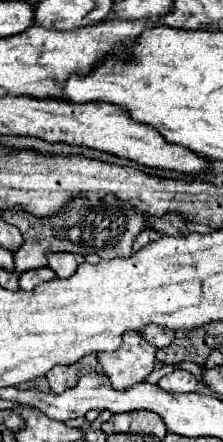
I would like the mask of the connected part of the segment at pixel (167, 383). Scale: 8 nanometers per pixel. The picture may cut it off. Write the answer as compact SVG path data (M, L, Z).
M174 370L172 374L166 374L158 382L164 390L168 392L196 392L198 390L198 380L186 372L186 370Z

